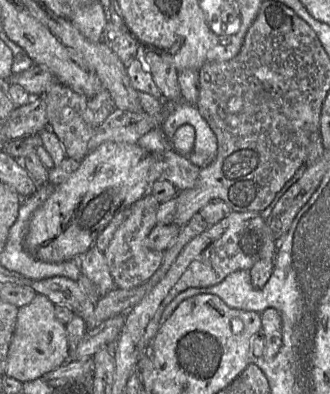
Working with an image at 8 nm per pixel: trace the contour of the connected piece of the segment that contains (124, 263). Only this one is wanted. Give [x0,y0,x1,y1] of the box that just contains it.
[103,193,164,289]

